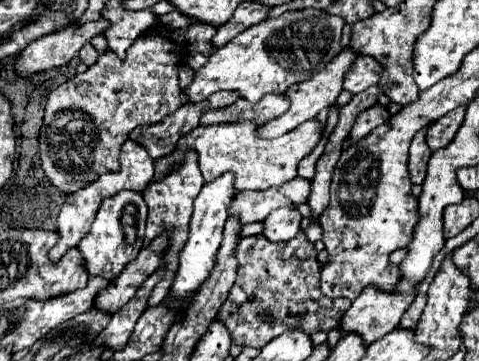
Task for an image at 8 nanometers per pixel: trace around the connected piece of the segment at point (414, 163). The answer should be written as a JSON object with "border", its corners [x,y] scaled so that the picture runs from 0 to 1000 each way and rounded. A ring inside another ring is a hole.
{"border":[[[896,346],[883,352],[879,363],[871,363],[871,374],[858,391],[858,413],[854,413],[854,490],[858,490],[858,507],[883,507],[887,479],[891,479],[891,446],[900,435],[900,413],[891,407],[891,391],[887,391],[891,357],[896,357]]]}

